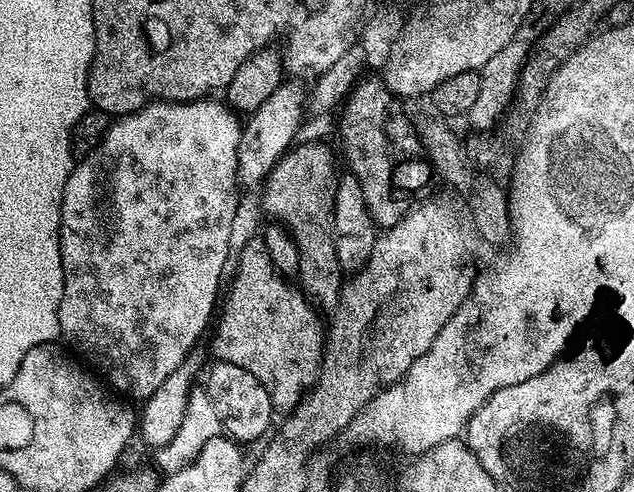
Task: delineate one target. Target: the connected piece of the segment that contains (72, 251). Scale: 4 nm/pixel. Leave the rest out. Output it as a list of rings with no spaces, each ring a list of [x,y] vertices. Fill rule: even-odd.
[[[215,97],[190,99],[187,103],[176,103],[174,101],[152,101],[146,103],[146,105],[144,105],[141,109],[137,109],[133,113],[118,116],[118,118],[116,118],[114,122],[108,126],[108,129],[106,133],[103,134],[99,144],[97,144],[91,151],[86,152],[86,154],[80,158],[83,159],[80,163],[78,160],[78,162],[72,166],[69,177],[65,181],[65,189],[63,190],[61,205],[59,206],[59,248],[61,249],[61,265],[63,266],[63,296],[61,297],[61,305],[59,306],[59,333],[62,342],[66,344],[66,346],[70,348],[70,350],[74,352],[74,354],[78,356],[78,358],[82,360],[82,362],[86,364],[86,366],[90,368],[90,370],[94,372],[100,380],[106,381],[108,384],[111,382],[112,385],[120,391],[115,390],[120,396],[128,395],[129,398],[137,399],[137,401],[147,400],[147,398],[154,393],[154,390],[157,389],[157,387],[161,385],[161,383],[165,381],[171,373],[173,373],[177,366],[182,364],[185,357],[187,357],[192,350],[190,347],[194,345],[195,341],[199,337],[199,334],[201,334],[203,329],[206,327],[207,321],[210,317],[212,320],[213,311],[211,315],[211,309],[214,305],[216,308],[217,305],[217,299],[215,303],[215,294],[219,291],[219,278],[223,275],[223,266],[225,266],[226,263],[229,263],[229,225],[230,222],[233,221],[237,200],[237,190],[235,191],[235,187],[237,188],[236,165],[238,159],[238,139],[240,128],[240,116],[236,114],[236,112],[232,111],[231,108],[227,106],[226,102],[219,100],[218,103],[218,101],[215,100]]]

